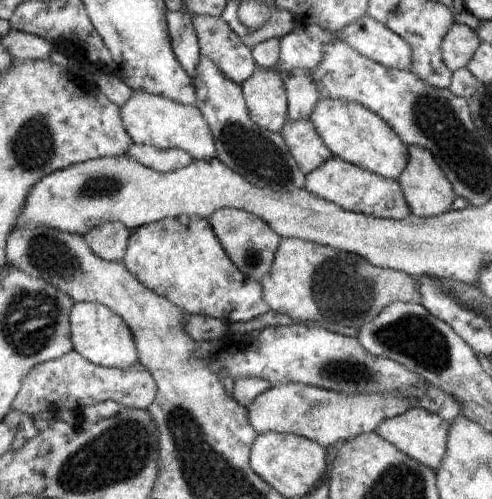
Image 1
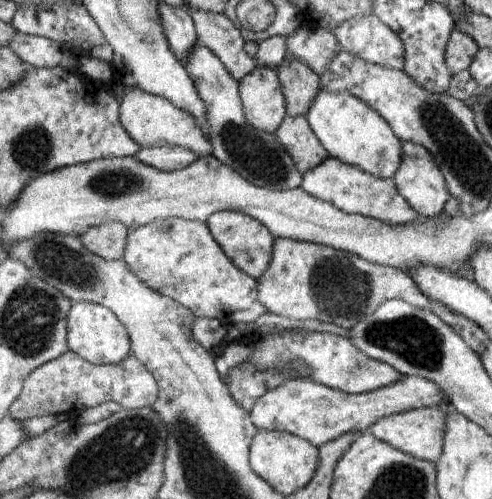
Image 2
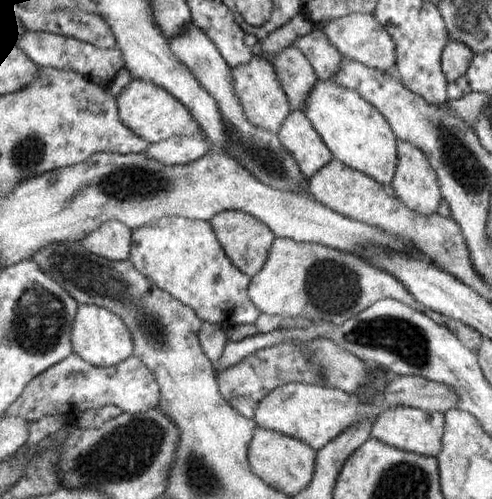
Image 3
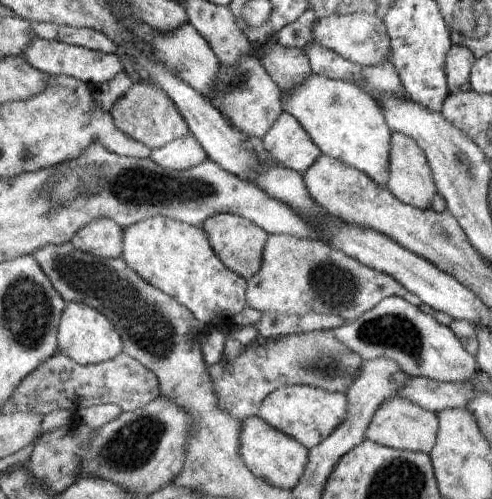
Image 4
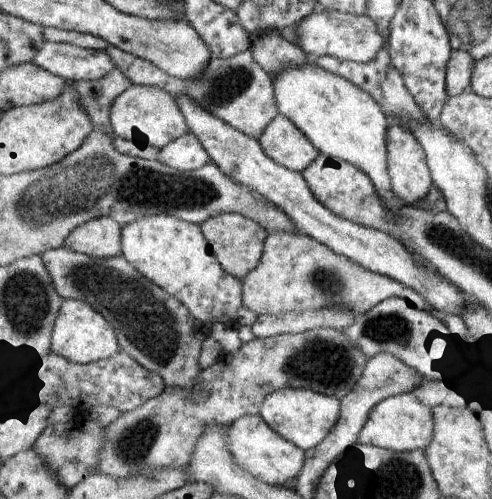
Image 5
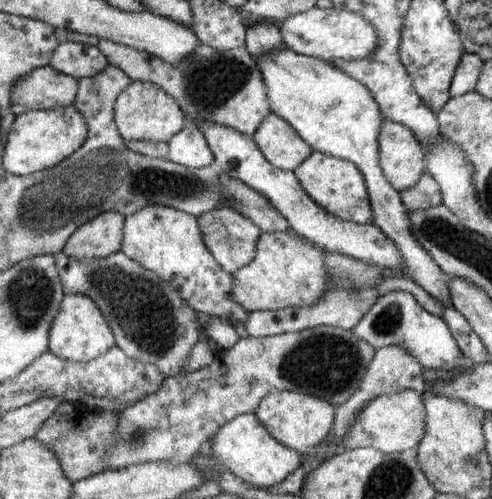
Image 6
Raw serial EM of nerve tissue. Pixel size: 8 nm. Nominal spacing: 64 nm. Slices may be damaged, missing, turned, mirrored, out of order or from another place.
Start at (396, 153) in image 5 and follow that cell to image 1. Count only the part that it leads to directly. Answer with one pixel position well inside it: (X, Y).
(429, 193)

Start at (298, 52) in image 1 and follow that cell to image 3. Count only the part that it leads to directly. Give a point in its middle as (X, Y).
(326, 60)

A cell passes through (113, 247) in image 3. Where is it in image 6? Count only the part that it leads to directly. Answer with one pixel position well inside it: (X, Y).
(103, 237)

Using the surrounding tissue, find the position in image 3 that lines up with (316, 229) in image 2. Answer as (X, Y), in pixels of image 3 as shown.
(319, 231)

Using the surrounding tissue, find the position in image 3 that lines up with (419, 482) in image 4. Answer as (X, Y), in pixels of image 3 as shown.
(422, 482)

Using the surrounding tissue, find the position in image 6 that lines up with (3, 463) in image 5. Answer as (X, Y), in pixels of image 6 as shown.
(0, 457)

